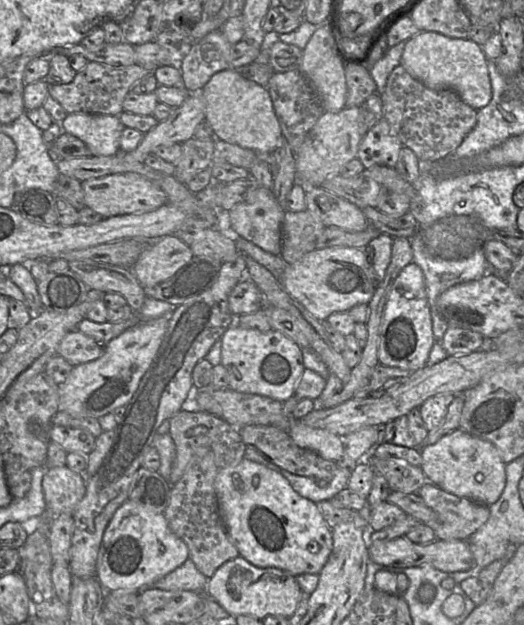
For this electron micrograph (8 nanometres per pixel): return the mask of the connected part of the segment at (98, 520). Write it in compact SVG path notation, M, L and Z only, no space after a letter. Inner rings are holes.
M238 253L232 260L224 262L221 266L216 282L206 291L187 302L175 306L168 317L168 324L161 345L153 359L150 367L143 375L140 383L132 397L116 410L118 423L111 431L104 431L96 437L93 451L87 455L87 467L84 474L86 493L82 500L72 511L74 520L74 531L69 551L69 570L74 578L89 578L95 575L96 560L106 527L112 519L116 510L129 499L130 486L135 473L143 467L142 462L146 452L153 447L153 442L160 425L169 420L173 415L182 410L184 403L191 399L195 391L192 381L192 371L195 365L204 360L210 348L220 340L224 332L238 323L248 329L260 332L272 330L267 308L251 313L234 317L228 307L228 297L234 286L246 277L246 259Z

